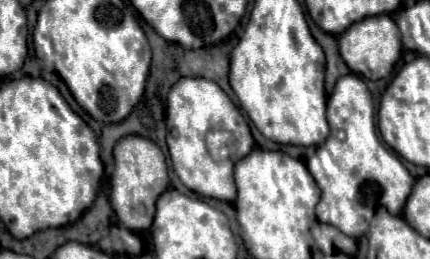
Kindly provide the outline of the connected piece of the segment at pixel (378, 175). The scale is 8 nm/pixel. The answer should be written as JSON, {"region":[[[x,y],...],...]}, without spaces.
{"region":[[[356,74],[342,76],[336,82],[336,88],[328,98],[328,102],[330,104],[327,104],[326,116],[330,136],[320,148],[316,148],[316,154],[306,162],[310,174],[314,176],[321,190],[321,198],[315,213],[320,222],[332,224],[344,234],[359,238],[362,234],[366,234],[375,214],[378,186],[382,188],[381,206],[390,214],[402,214],[402,208],[410,196],[414,178],[400,162],[400,158],[390,150],[386,150],[378,140],[376,126],[374,126],[372,96],[366,84]]]}

